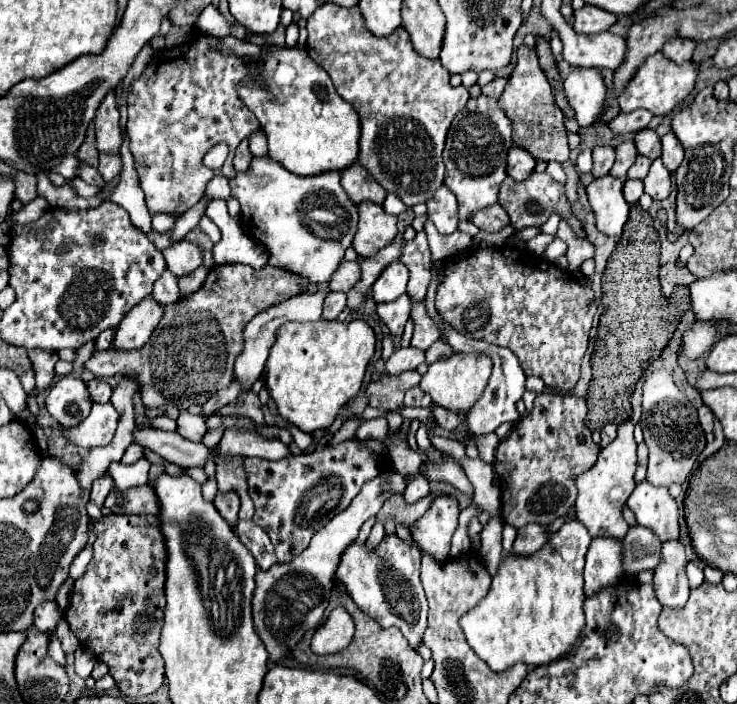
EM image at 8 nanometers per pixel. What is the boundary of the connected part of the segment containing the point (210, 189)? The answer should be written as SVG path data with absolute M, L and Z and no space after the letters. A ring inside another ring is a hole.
M215 175L215 177L209 181L209 185L207 185L207 189L205 189L205 195L207 195L207 199L213 199L213 197L219 197L219 199L227 199L227 197L231 195L227 177Z

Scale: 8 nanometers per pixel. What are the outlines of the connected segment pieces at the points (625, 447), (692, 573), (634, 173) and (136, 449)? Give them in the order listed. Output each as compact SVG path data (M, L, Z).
M625 421L619 425L619 433L615 441L601 449L597 463L575 479L575 485L577 485L575 517L585 525L585 529L593 539L595 537L623 539L625 533L629 531L629 525L623 519L623 505L635 489L635 481L633 481L635 467L637 467L635 449L637 449L637 443L633 439L633 423Z
M692 562L687 564L686 573L691 589L697 588L699 585L701 585L701 583L703 583L703 571L701 571L699 567L695 567Z
M637 155L637 159L635 159L635 163L633 163L633 167L629 169L629 179L643 179L645 175L647 175L647 171L649 171L649 165L651 165L651 159L649 157L645 157L645 155Z
M135 443L135 445L131 445L131 447L125 451L121 463L125 463L125 465L133 465L133 463L137 463L143 455L145 455L145 447L141 447L141 445Z

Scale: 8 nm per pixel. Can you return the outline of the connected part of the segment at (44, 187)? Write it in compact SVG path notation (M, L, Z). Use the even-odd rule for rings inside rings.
M39 173L39 177L37 177L37 193L45 195L49 199L49 205L59 207L59 209L89 209L89 207L97 207L101 203L95 197L89 197L89 199L77 197L73 193L73 189L69 189L69 185L61 185L61 187L51 185L51 181L47 179L45 173Z

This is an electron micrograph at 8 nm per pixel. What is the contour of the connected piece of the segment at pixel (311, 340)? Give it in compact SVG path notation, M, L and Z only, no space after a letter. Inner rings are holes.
M315 321L287 323L277 331L263 369L265 389L277 405L279 415L305 433L327 429L337 411L353 399L363 383L365 367L375 351L375 333L361 321Z

